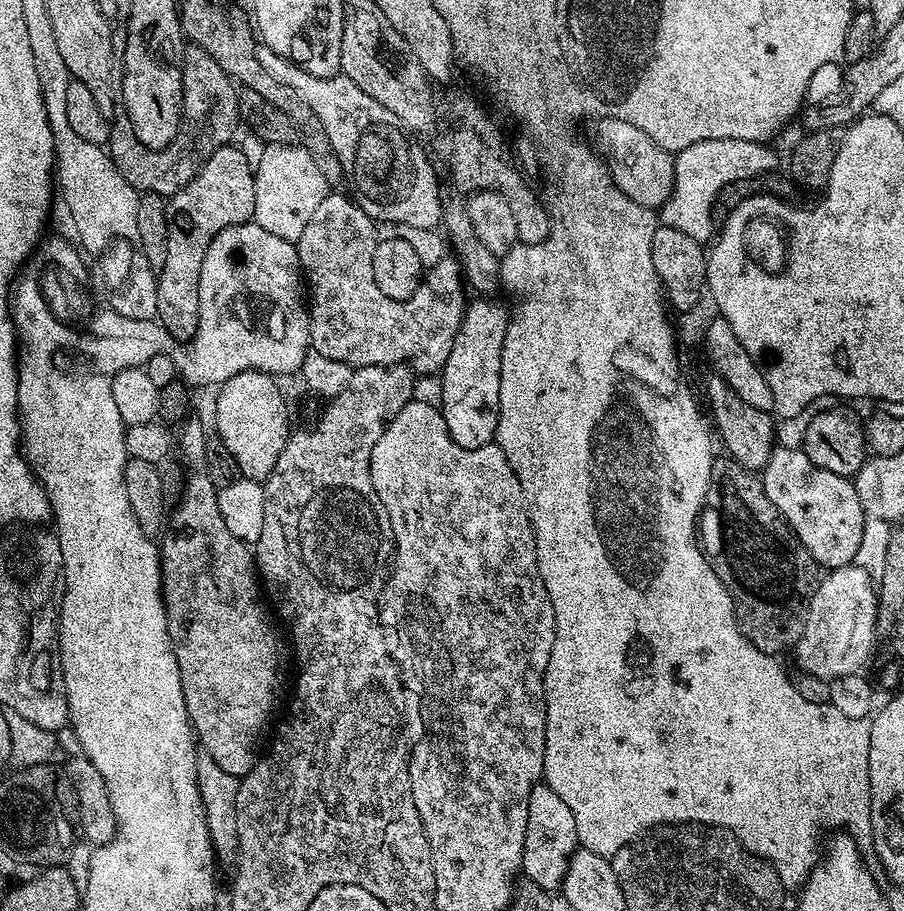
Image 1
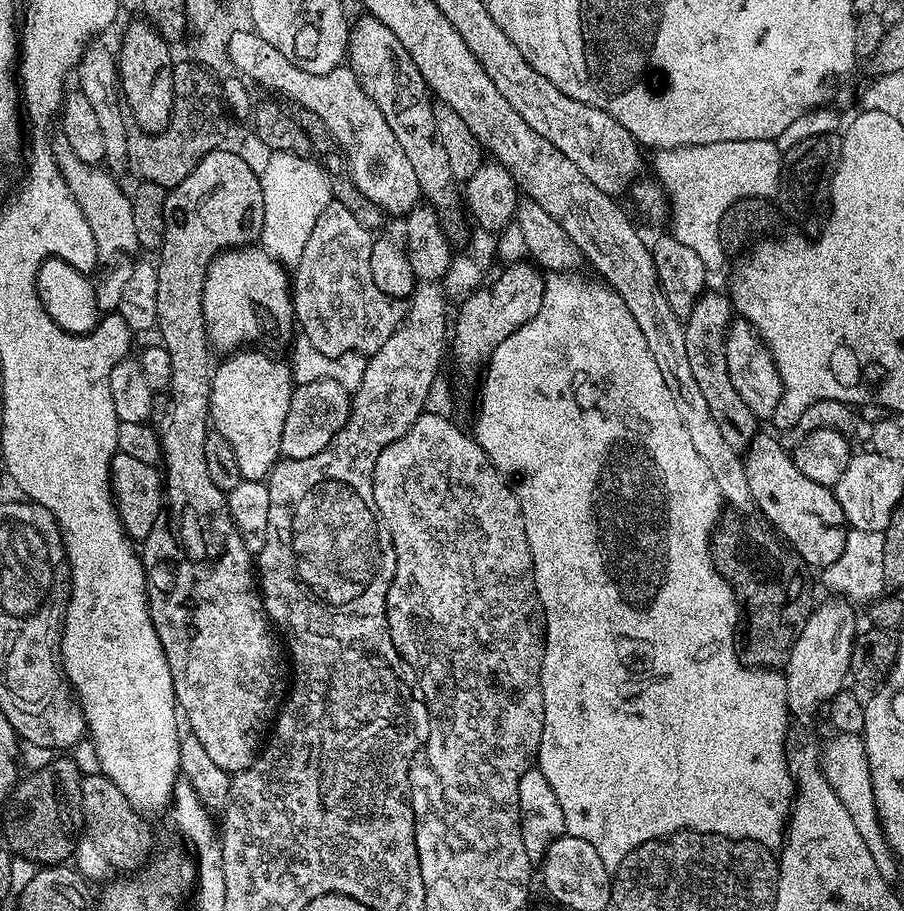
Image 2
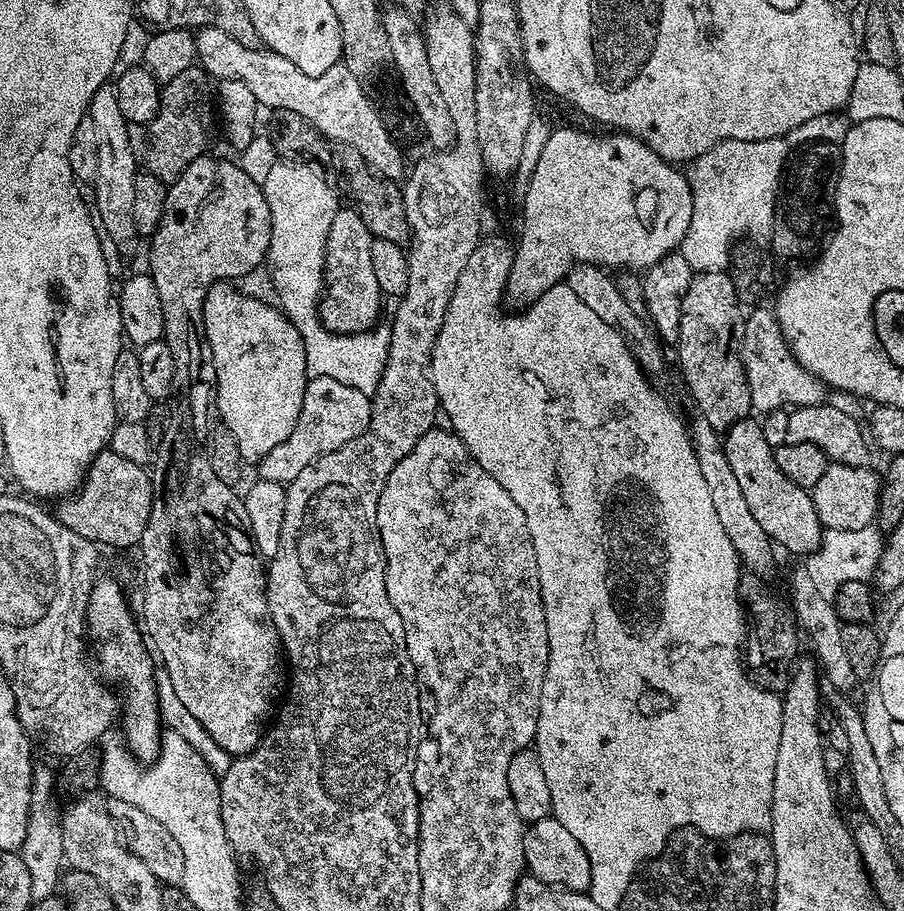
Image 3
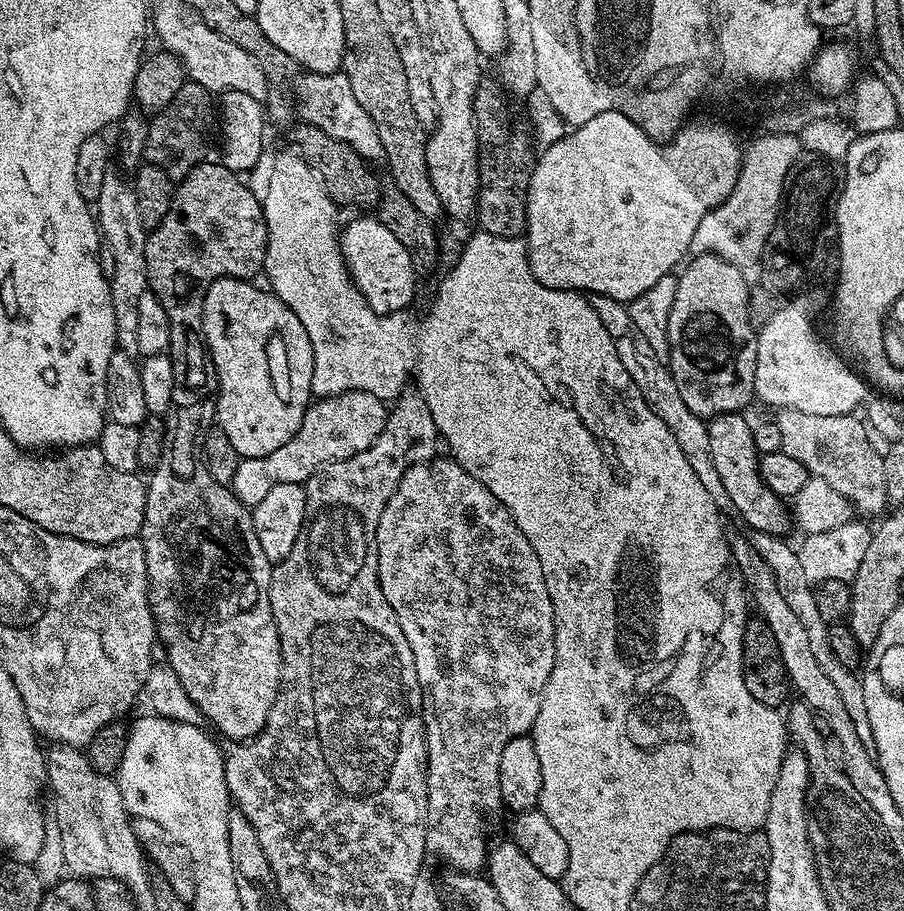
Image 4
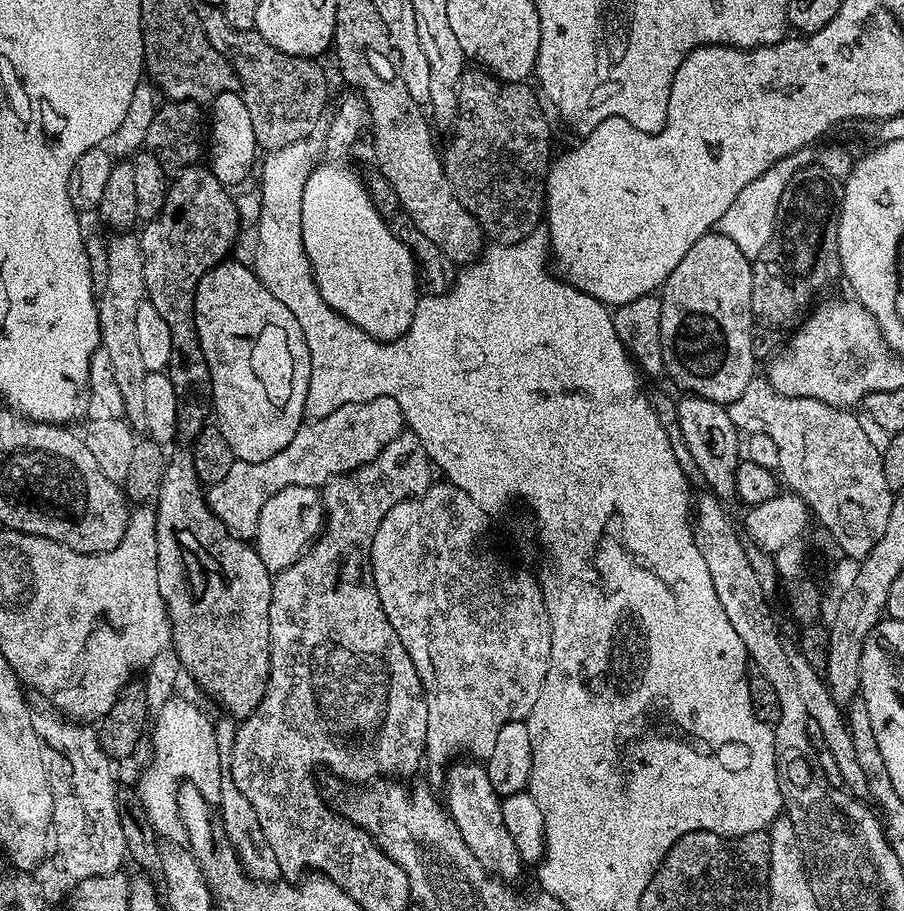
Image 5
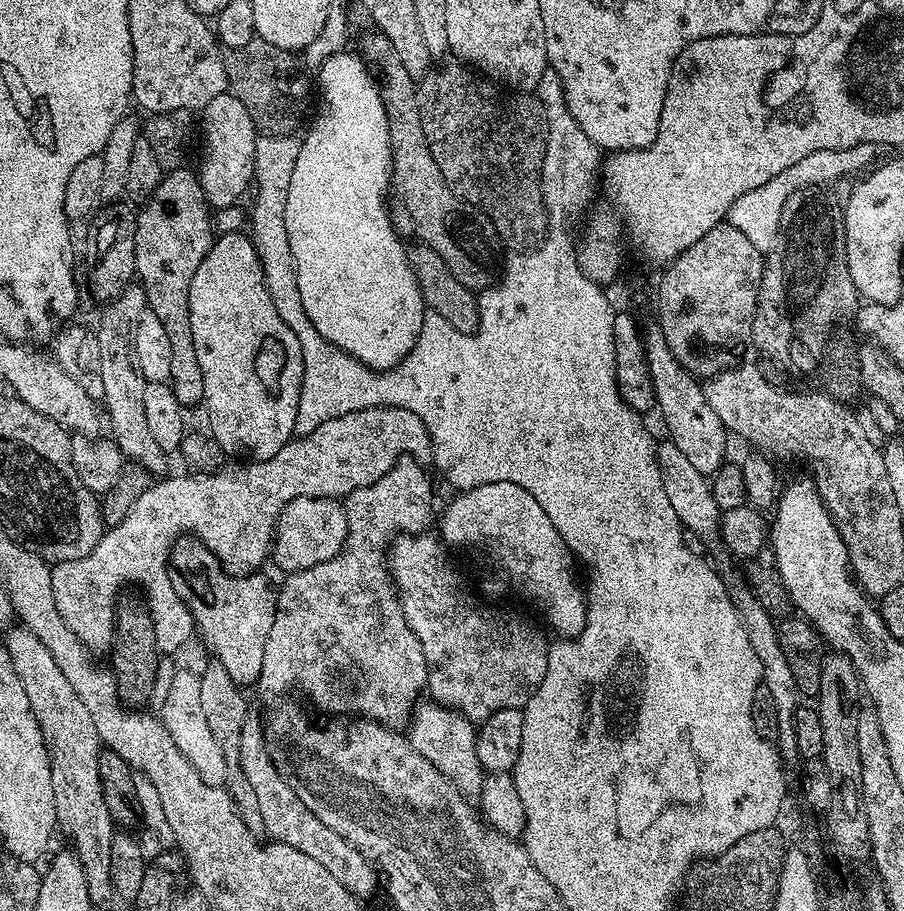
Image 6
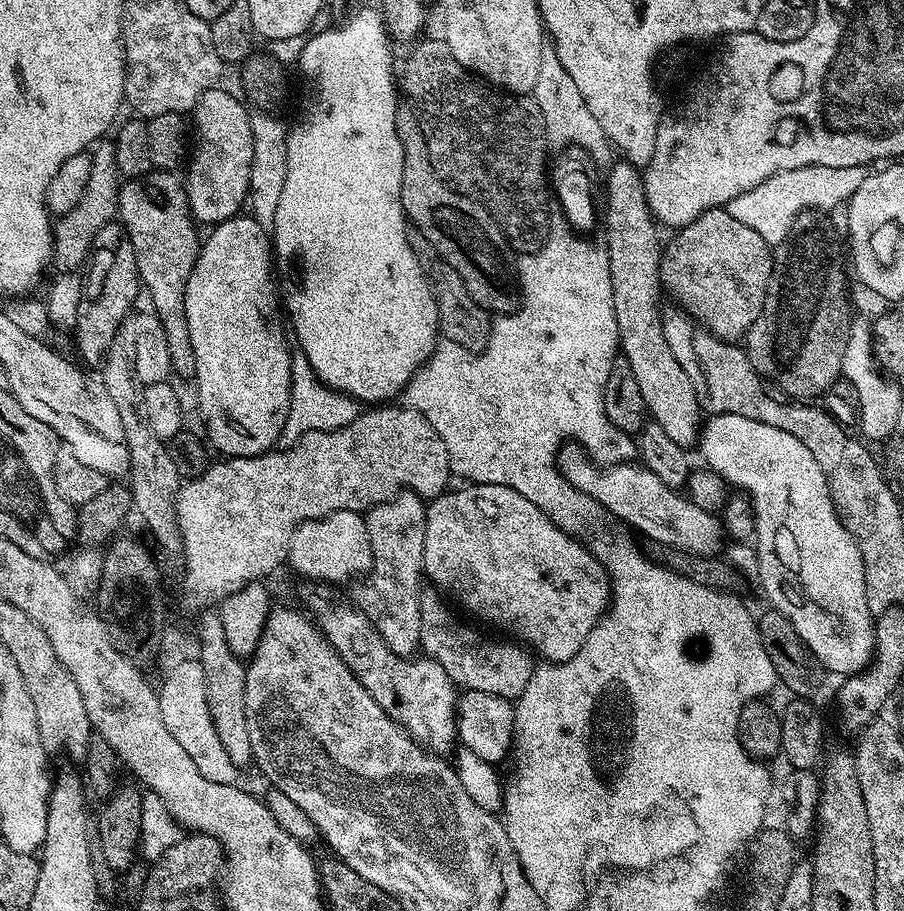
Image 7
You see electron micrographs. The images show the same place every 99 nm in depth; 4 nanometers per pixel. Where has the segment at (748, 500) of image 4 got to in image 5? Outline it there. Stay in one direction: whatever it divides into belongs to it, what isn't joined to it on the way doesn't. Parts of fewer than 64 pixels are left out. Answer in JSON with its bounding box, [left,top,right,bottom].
[676,394,742,498]

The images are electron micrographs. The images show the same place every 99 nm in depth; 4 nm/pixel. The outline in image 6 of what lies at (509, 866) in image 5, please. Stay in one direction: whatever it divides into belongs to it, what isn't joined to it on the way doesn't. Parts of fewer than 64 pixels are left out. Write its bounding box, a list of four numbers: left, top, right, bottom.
[406,702,486,798]

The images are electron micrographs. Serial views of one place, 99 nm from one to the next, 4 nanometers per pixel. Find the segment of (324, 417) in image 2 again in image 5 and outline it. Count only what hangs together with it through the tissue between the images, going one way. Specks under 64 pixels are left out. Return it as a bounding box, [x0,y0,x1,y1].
[207,396,405,538]

